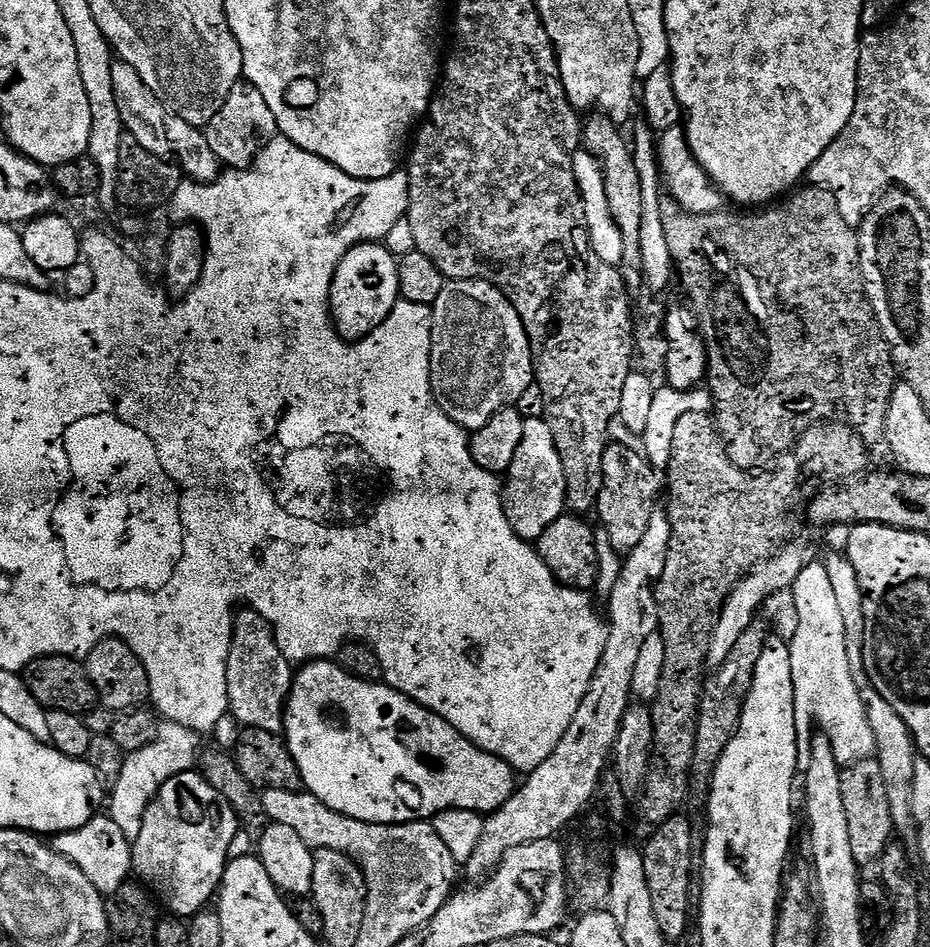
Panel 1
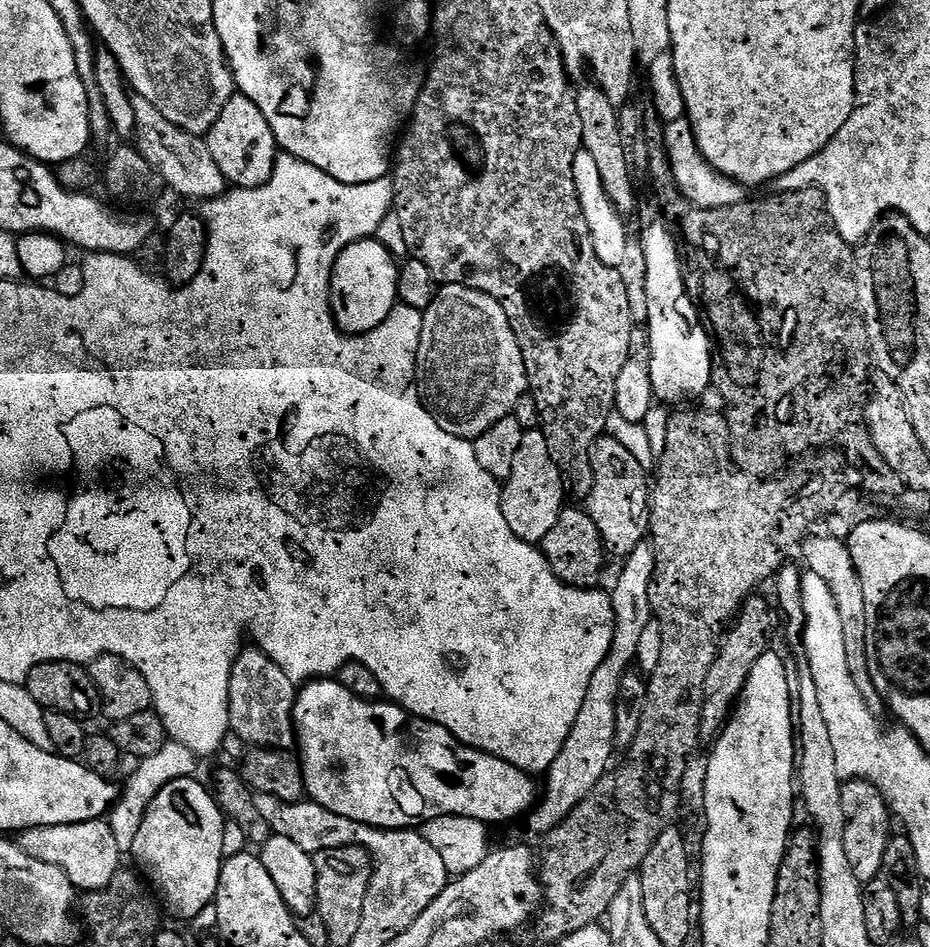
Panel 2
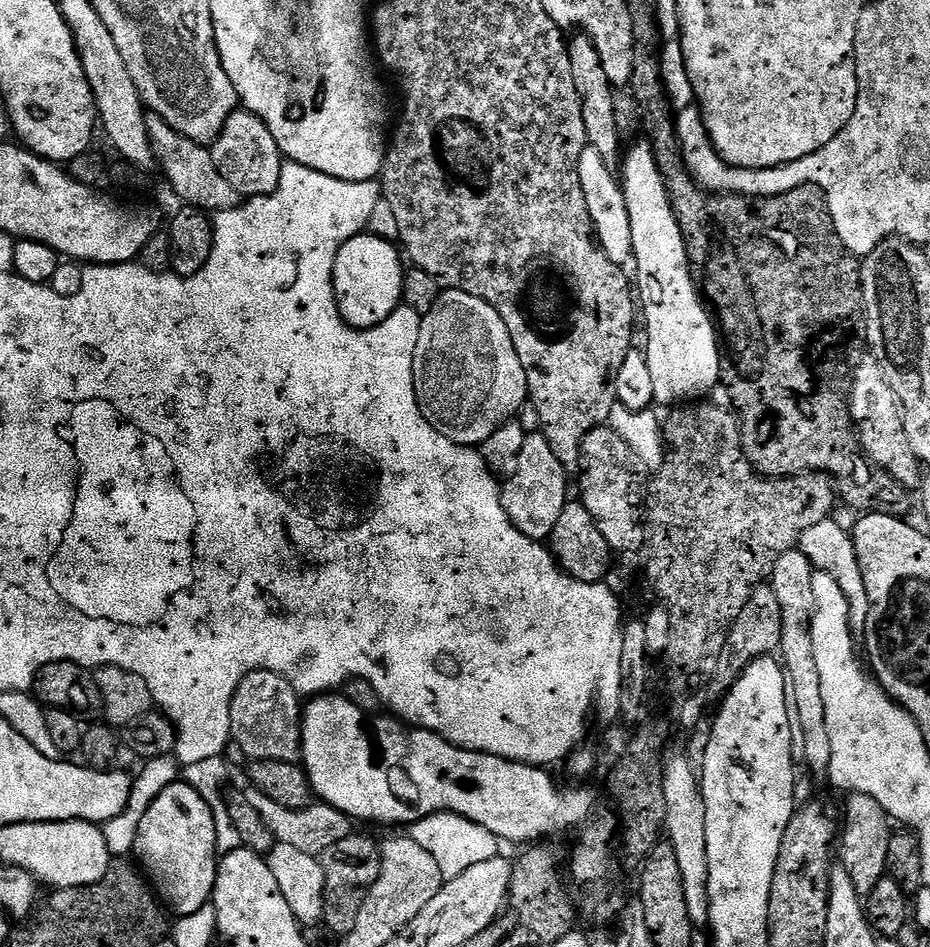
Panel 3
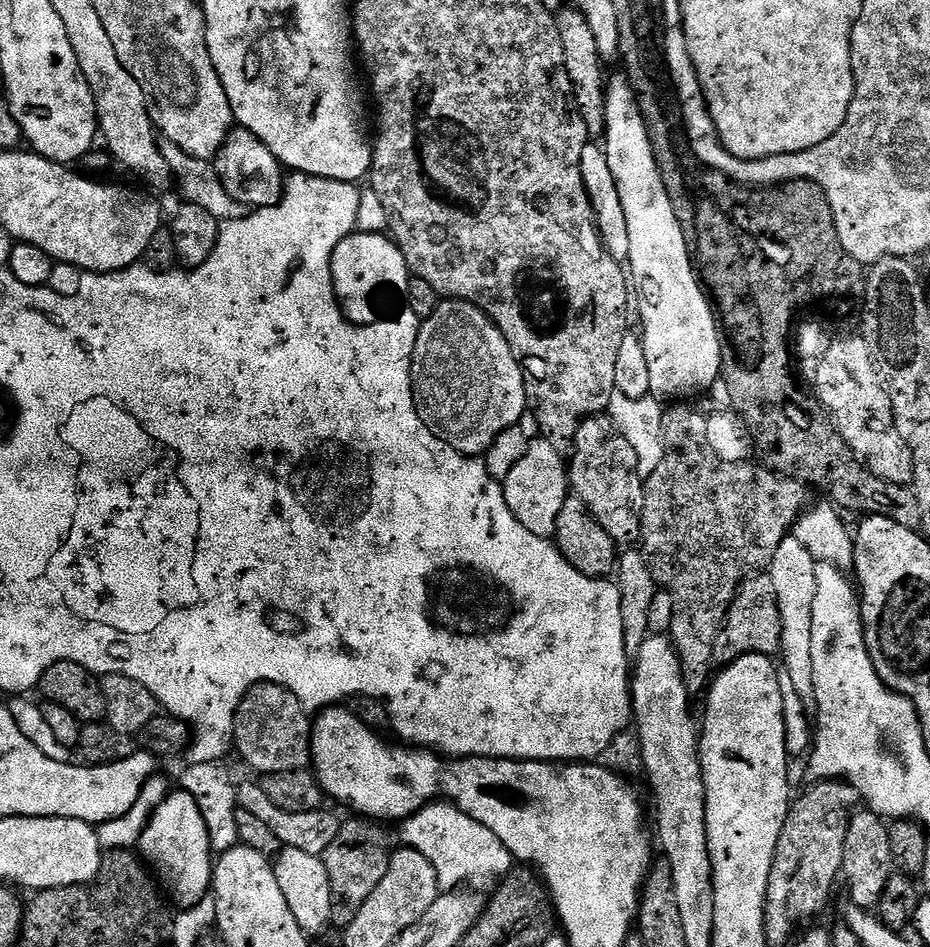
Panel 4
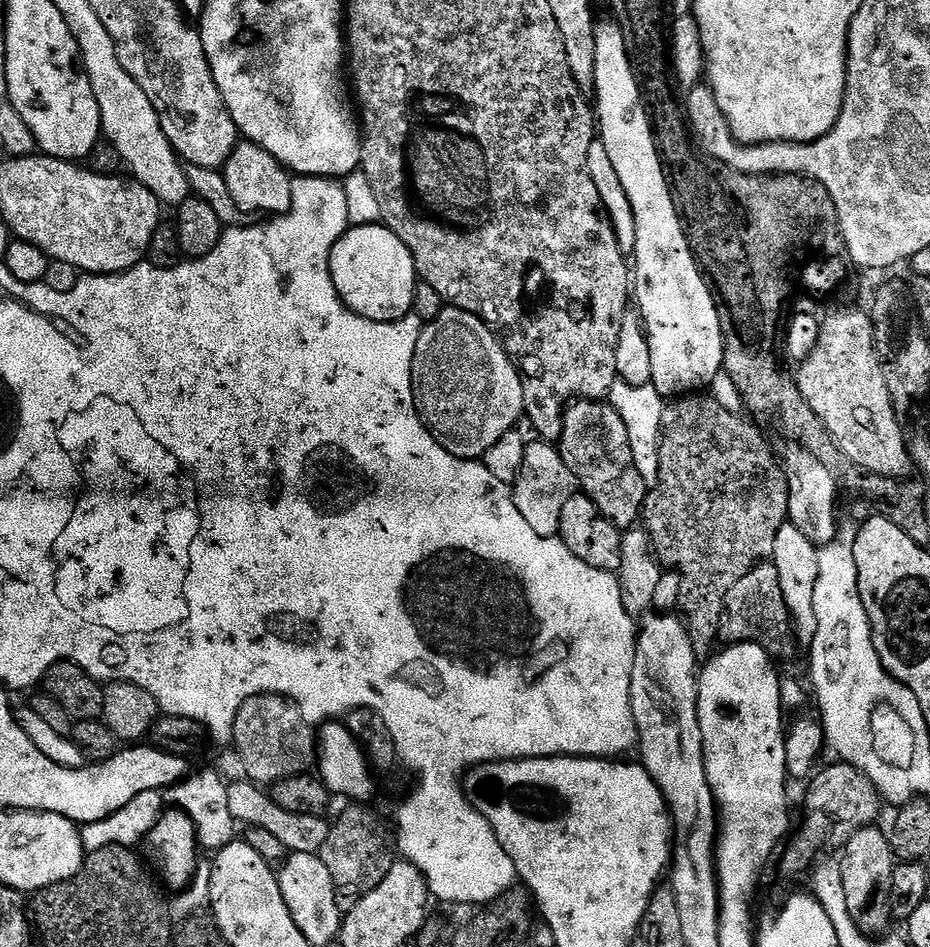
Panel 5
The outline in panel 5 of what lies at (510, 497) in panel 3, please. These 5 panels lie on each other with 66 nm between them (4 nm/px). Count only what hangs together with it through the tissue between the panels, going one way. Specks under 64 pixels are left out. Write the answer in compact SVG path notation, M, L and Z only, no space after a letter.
M551 443L530 444L522 458L522 470L515 484L511 485L514 506L518 506L518 514L526 518L526 523L530 525L530 530L534 530L534 534L556 536L562 522L562 510L566 502L570 502L577 484L572 471L566 466L566 462L562 462L559 451Z

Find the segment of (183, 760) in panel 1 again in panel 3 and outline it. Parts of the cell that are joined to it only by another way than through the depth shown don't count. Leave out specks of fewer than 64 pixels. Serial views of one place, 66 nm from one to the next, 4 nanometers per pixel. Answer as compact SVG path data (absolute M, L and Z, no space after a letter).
M160 756L157 760L147 761L143 766L145 768L140 772L140 780L138 776L138 779L133 783L130 802L126 806L126 810L122 810L122 814L118 814L114 819L107 821L103 825L104 837L108 843L108 848L112 852L113 857L116 858L127 857L132 852L134 838L138 834L139 823L142 822L144 813L146 810L150 810L154 798L158 798L158 794L162 794L162 790L166 790L166 786L177 783L179 776L176 775L180 771L184 771L184 776L182 776L183 783L190 785L191 788L199 788L201 790L220 788L228 780L229 765L224 762L185 764L181 768L181 765L172 756Z

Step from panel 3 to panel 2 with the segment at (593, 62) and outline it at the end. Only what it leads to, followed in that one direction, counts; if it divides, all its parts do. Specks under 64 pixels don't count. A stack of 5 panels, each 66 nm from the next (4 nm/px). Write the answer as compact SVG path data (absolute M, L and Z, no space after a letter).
M588 82L584 89L576 92L578 102L578 118L582 118L582 148L589 152L598 165L598 174L602 177L602 184L606 194L610 198L612 205L620 211L621 216L631 218L636 212L636 188L632 185L632 168L628 165L628 148L624 145L624 132L620 129L620 116L617 105L606 98L606 94L595 82Z

